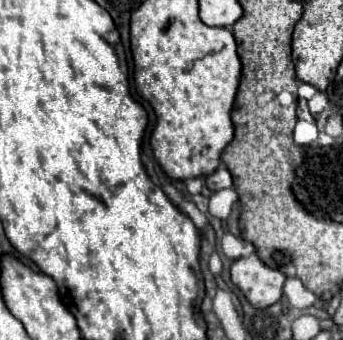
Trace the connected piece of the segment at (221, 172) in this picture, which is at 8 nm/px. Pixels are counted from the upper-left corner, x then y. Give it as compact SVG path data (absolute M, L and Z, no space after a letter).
M221 165L213 175L207 177L207 187L211 191L219 191L219 189L225 189L225 187L233 187L233 177L227 171L225 165Z

